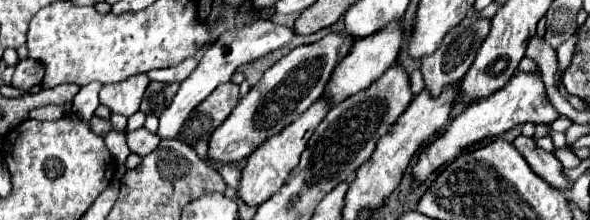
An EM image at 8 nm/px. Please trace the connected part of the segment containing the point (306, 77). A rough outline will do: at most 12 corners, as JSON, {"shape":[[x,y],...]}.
{"shape":[[355,39],[295,47],[215,129],[209,157],[249,157],[321,97]]}

